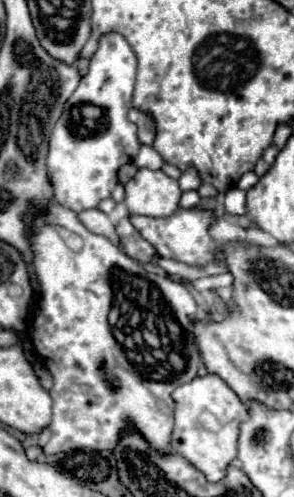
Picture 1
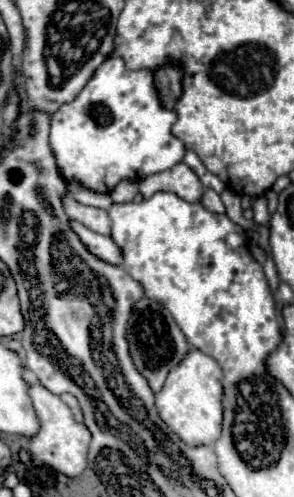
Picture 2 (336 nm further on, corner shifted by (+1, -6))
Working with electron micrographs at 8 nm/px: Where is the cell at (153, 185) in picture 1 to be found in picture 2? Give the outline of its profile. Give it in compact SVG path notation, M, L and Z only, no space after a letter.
M178 163L168 171L148 175L148 177L140 179L138 185L140 185L140 193L144 199L150 199L158 191L170 191L188 203L196 203L196 201L200 201L200 197L204 193L200 179L184 163Z

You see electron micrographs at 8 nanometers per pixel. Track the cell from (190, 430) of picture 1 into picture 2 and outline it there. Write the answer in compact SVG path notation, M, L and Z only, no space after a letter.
M192 349L184 363L170 371L162 391L156 395L156 407L160 419L176 433L186 445L214 445L220 439L222 431L222 371L220 365L204 355L202 351Z

